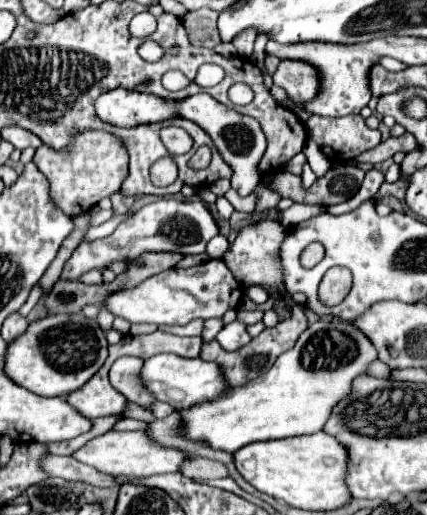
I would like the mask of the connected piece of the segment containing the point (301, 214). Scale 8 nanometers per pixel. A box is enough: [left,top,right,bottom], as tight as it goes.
[282,203,328,227]

